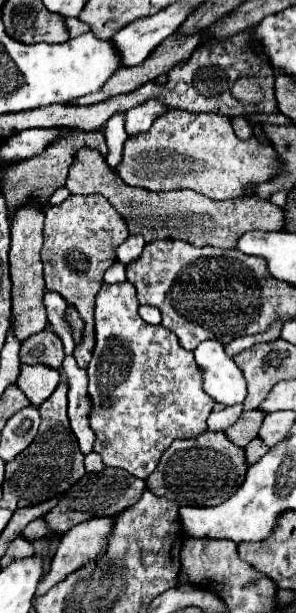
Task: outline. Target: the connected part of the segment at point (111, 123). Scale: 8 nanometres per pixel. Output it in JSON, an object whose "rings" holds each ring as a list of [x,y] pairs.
{"rings":[[[124,114],[113,115],[112,119],[109,119],[105,125],[104,134],[109,148],[106,161],[111,168],[115,168],[121,161],[123,144],[128,138],[125,131]]]}

